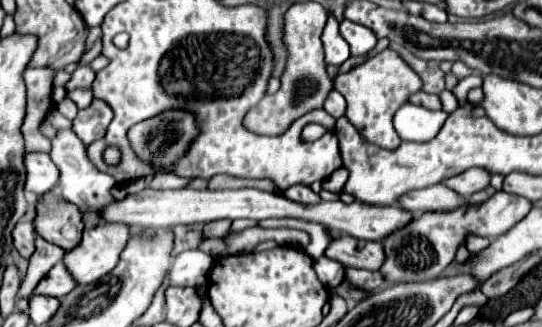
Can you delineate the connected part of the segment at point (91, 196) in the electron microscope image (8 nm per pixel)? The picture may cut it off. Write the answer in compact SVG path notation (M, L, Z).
M57 130L55 138L51 138L49 156L55 162L55 166L59 168L59 186L57 186L57 190L61 190L61 196L65 200L73 202L75 206L79 206L85 226L99 226L103 208L109 206L109 202L115 202L115 198L111 194L111 188L115 186L115 180L109 174L99 172L91 164L91 160L87 158L87 148L75 136L73 130Z

